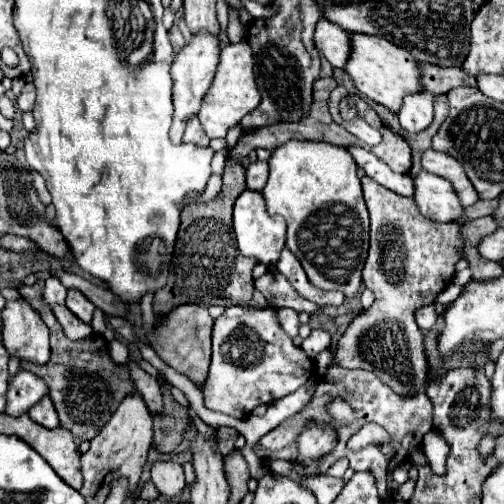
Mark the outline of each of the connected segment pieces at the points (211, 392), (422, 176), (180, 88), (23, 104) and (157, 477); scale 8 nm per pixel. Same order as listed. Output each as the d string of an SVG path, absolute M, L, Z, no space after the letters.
M230 306L214 320L212 364L202 390L204 404L232 418L246 418L258 404L272 404L296 392L312 374L316 374L314 362L280 328L272 308Z
M420 170L420 174L410 174L414 182L414 202L420 214L436 222L456 222L460 220L464 208L452 184L436 174Z
M202 32L200 36L194 36L190 40L190 44L186 44L174 64L172 64L172 82L174 82L174 122L170 128L170 140L172 144L180 144L182 142L182 134L184 134L184 126L190 120L190 116L194 116L200 108L200 100L204 98L204 94L208 92L210 84L212 84L212 76L216 72L216 64L218 64L218 36L208 36L208 32Z
M28 82L28 84L24 86L24 90L22 90L22 94L18 96L18 108L20 108L22 112L30 112L32 106L34 106L34 96L36 96L34 84Z
M156 460L150 468L152 482L156 484L158 492L164 498L178 498L182 488L186 486L184 482L184 470L178 462L172 460Z

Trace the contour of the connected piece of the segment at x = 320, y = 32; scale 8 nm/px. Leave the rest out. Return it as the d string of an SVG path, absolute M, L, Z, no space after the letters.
M320 18L314 30L314 44L332 66L344 68L348 60L348 32L346 30L342 30L338 24L328 22L326 18Z

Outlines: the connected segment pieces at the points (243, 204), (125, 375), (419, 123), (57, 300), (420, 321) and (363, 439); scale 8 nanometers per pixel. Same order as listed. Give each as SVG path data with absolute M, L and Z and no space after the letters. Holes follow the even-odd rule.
M244 190L238 196L234 204L234 232L236 232L236 242L242 256L252 256L268 268L274 268L278 264L280 250L284 248L284 240L286 240L286 222L280 216L266 214L264 198L260 192Z
M52 320L52 356L46 364L36 364L22 360L22 366L38 374L48 384L48 394L60 418L60 426L68 428L74 442L80 446L84 440L92 440L100 428L108 422L112 412L116 412L120 400L132 392L130 368L128 364L116 364L108 350L92 350L90 340L72 342L62 332L60 324ZM86 364L86 370L84 370Z
M428 90L412 92L412 94L404 96L400 112L398 112L398 118L400 118L400 124L404 130L420 132L432 122L432 118L434 118L434 110L432 110L434 96L436 94L432 94Z
M48 278L46 280L46 290L44 290L44 300L48 304L64 304L66 300L66 288L60 284L58 278ZM52 282L52 284L50 284Z
M426 304L426 306L416 310L416 324L420 326L420 330L434 328L436 320L438 320L438 314L436 314L436 306L434 304Z
M366 424L348 440L348 450L358 452L358 450L370 446L370 444L388 444L388 442L392 442L392 438L382 426Z

